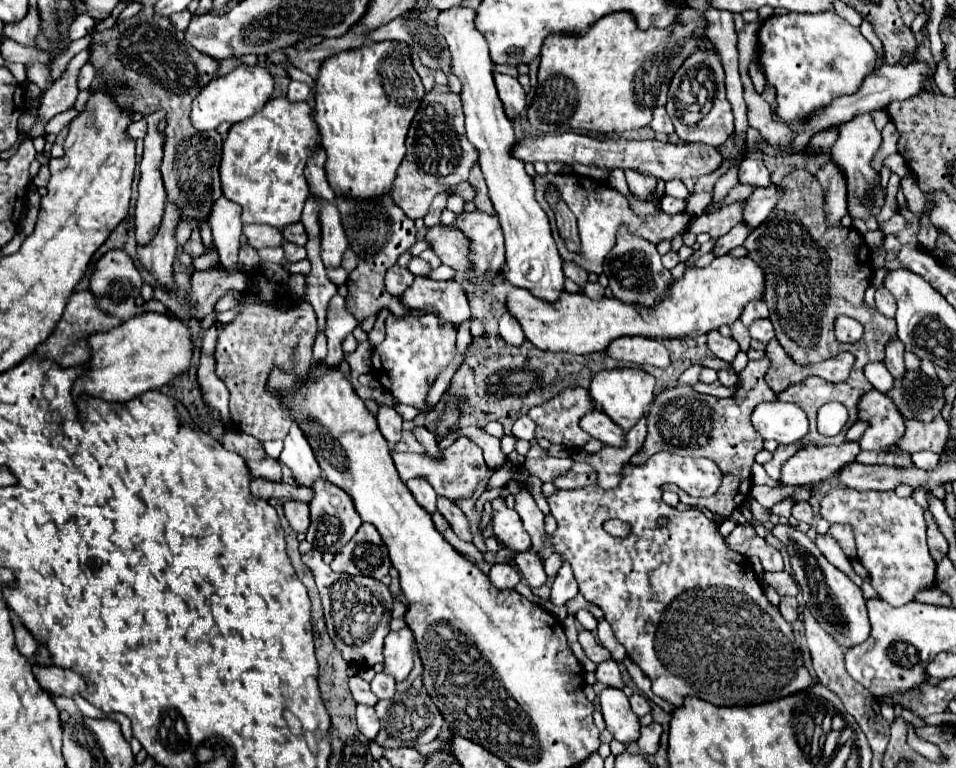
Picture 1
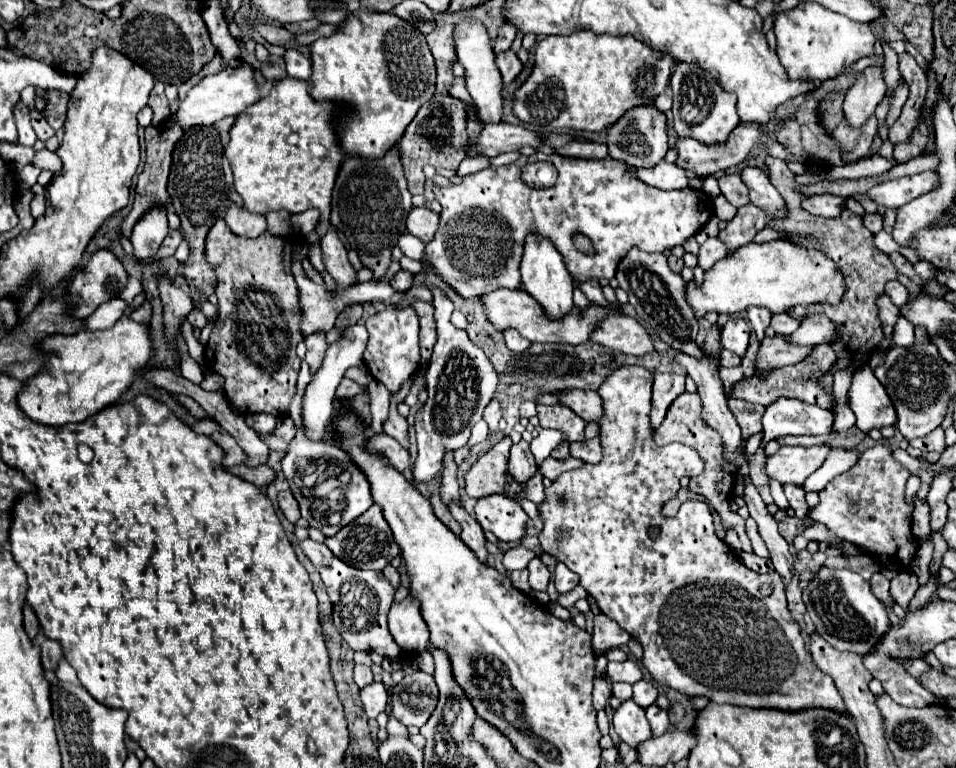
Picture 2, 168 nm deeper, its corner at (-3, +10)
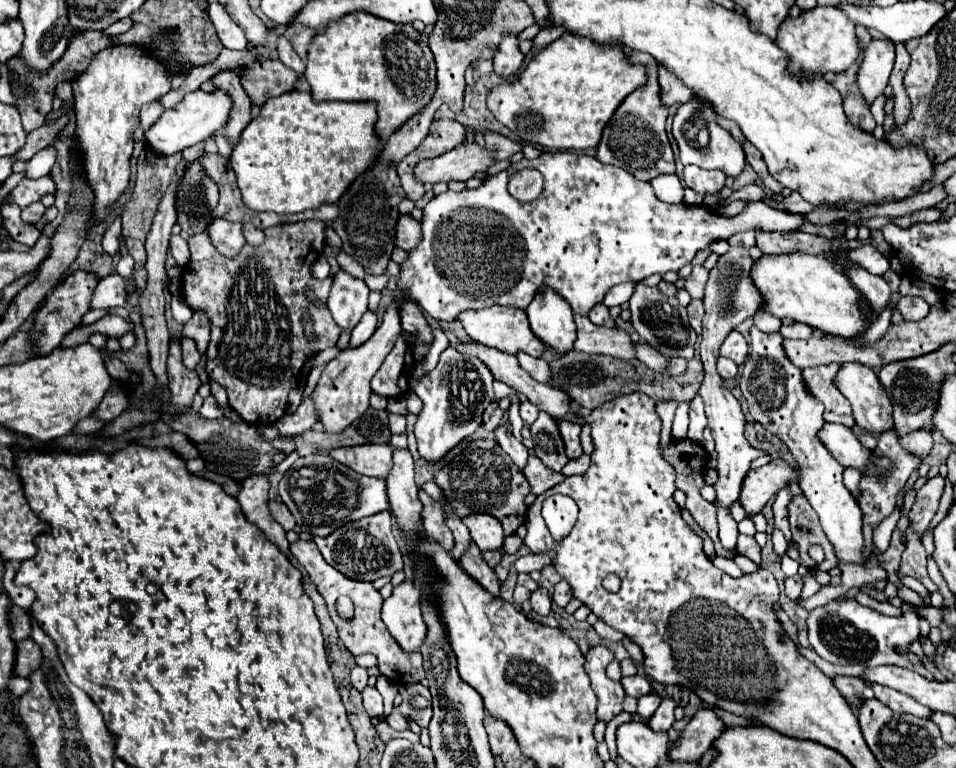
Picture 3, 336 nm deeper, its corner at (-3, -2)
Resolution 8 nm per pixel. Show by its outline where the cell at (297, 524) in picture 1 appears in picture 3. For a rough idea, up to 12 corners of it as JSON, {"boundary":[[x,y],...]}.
{"boundary":[[271,502],[273,518],[289,532],[295,518],[283,502]]}

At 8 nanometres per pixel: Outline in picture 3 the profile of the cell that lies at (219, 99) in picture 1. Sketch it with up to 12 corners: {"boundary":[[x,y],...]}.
{"boundary":[[201,88],[147,130],[169,156],[225,128],[233,100]]}

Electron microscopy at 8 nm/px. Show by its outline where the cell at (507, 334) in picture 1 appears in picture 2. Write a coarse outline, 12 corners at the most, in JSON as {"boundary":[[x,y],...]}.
{"boundary":[[515,330],[505,332],[505,344],[509,350],[523,352],[531,346]]}

